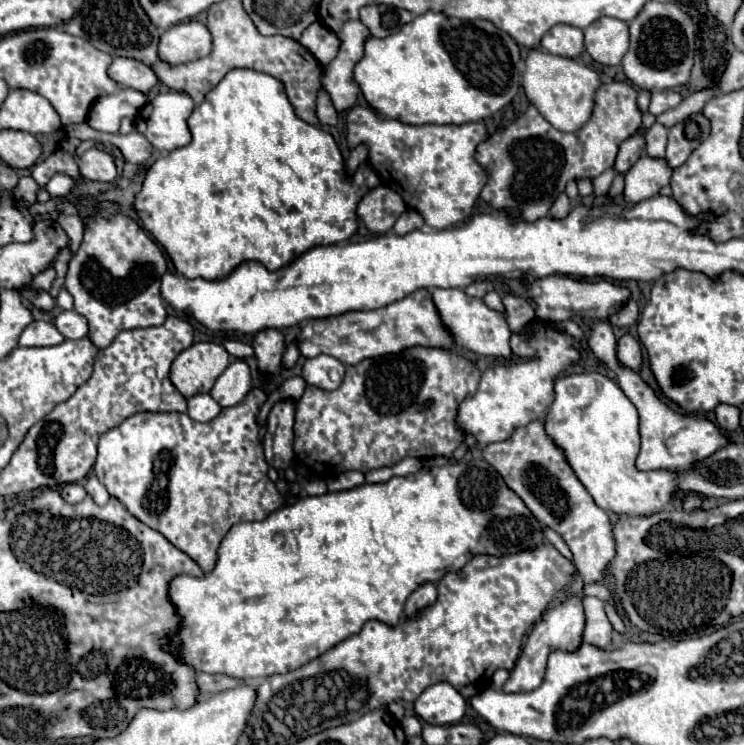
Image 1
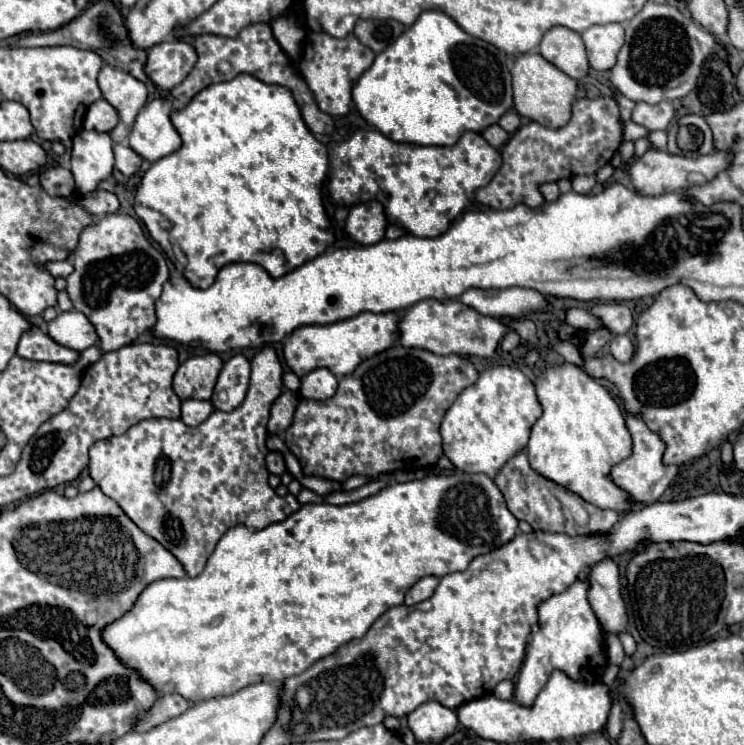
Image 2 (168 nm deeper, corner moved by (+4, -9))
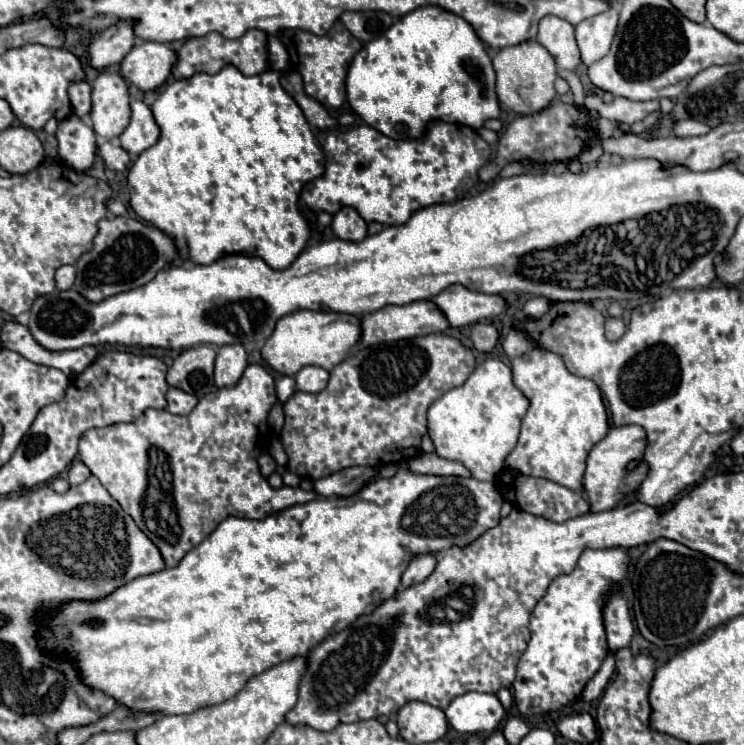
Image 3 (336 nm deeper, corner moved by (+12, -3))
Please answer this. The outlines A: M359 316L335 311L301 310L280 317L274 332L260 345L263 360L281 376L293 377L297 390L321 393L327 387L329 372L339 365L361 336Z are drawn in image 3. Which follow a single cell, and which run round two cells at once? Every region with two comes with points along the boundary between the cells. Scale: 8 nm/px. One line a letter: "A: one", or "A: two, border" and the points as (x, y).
A: two, border (329, 371), (321, 366), (309, 364), (303, 366), (293, 378)

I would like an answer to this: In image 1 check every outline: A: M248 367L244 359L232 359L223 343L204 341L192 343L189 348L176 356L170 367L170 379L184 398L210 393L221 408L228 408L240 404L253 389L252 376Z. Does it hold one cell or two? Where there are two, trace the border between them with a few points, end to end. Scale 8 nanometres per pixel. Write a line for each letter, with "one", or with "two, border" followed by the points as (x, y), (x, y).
A: two, border (232, 359), (217, 376), (209, 392)

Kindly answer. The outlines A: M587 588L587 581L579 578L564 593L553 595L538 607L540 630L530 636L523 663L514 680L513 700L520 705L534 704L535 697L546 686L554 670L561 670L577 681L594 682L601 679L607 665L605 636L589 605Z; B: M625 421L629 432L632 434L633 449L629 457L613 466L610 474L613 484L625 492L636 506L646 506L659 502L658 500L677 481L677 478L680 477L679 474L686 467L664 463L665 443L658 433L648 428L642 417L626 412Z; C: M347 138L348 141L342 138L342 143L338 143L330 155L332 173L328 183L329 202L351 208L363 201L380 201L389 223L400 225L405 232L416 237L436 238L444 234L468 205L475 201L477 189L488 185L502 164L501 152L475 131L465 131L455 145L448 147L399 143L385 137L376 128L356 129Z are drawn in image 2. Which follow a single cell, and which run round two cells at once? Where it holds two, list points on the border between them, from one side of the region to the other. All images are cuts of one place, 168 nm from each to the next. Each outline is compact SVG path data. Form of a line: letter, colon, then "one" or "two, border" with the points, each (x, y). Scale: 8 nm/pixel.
A: one
B: one
C: one

